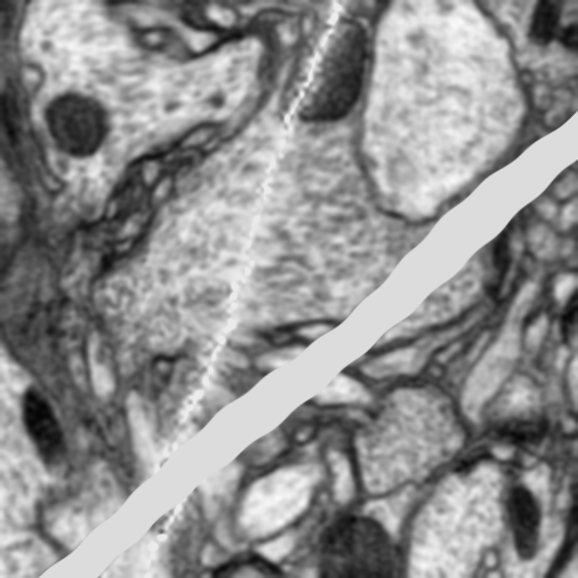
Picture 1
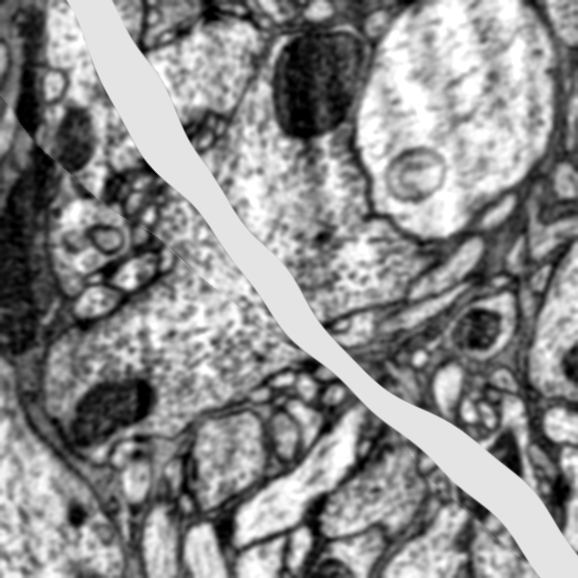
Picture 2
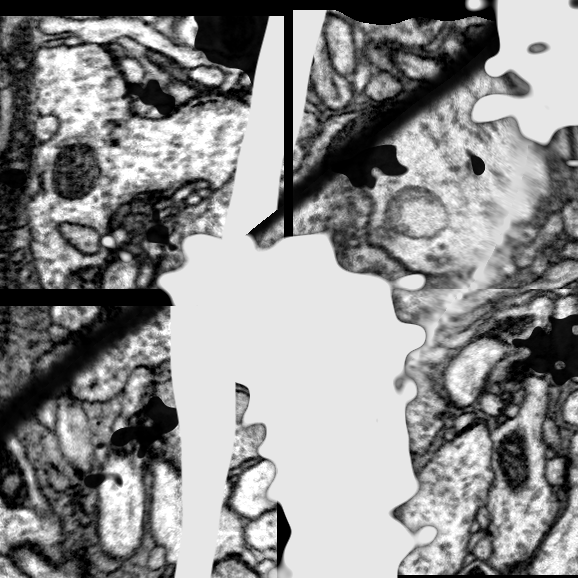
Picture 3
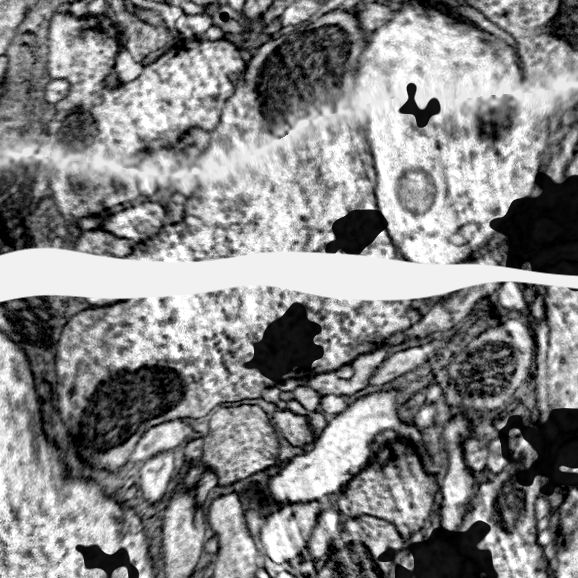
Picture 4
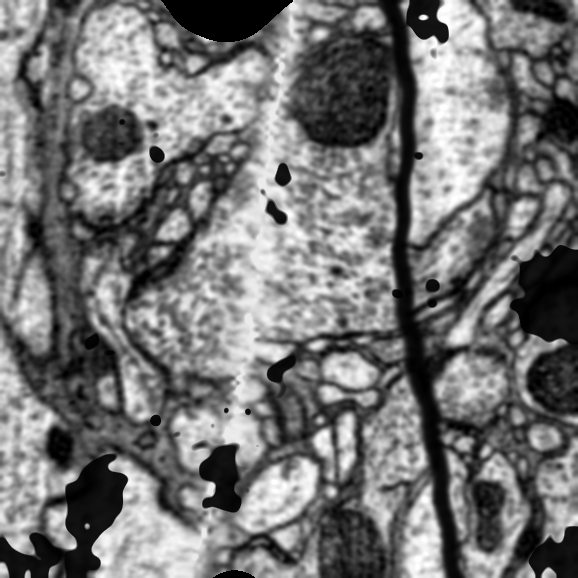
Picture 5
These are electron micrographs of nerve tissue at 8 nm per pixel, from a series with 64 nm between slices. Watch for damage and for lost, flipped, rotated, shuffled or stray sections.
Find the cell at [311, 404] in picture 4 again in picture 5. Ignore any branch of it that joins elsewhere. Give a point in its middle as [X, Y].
[322, 345]

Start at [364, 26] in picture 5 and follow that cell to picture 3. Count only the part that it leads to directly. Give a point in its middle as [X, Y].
[381, 87]

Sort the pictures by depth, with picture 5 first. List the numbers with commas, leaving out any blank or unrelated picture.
5, 1, 3, 2, 4

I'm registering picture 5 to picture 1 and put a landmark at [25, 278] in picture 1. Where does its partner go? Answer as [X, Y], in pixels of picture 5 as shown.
[39, 303]

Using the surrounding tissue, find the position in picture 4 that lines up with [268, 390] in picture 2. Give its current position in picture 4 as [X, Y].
[274, 389]

